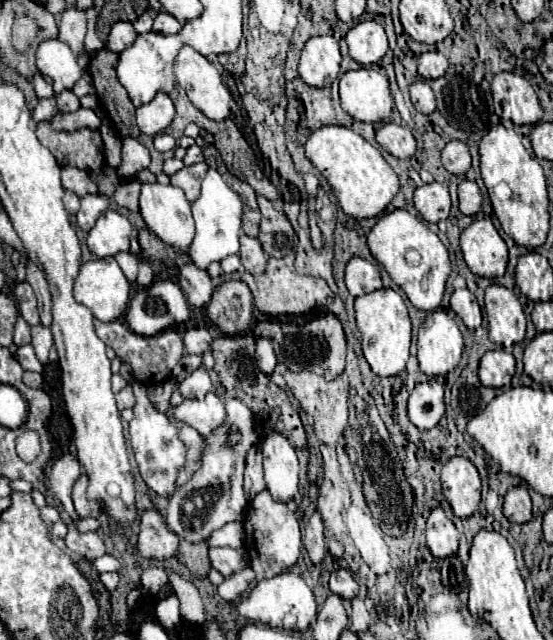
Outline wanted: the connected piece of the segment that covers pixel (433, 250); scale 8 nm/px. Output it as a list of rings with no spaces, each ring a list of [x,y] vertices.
[[[394,210],[382,216],[368,234],[372,256],[386,268],[390,278],[406,292],[408,300],[418,310],[436,310],[444,296],[446,278],[450,274],[450,258],[440,238],[428,226],[406,210]]]

